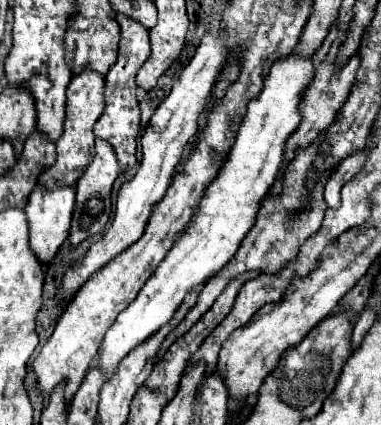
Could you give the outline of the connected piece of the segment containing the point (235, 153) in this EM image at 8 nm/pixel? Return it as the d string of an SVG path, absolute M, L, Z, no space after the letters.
M296 51L274 61L260 95L248 103L248 111L236 133L236 143L230 149L220 175L208 187L194 223L168 251L132 305L128 305L128 309L124 309L116 323L106 331L96 357L90 361L90 369L98 369L110 379L120 361L132 349L172 321L188 291L206 283L236 255L240 241L256 223L262 199L268 195L272 181L276 181L276 173L284 161L284 145L296 131L296 125L300 125L300 97L308 87L308 81L312 81L312 61L312 55L304 57Z

